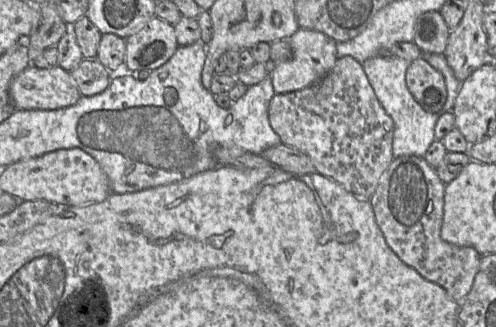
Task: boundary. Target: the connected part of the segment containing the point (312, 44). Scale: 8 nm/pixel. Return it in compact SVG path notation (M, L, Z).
M299 28L292 36L282 40L289 41L292 58L272 64L270 77L276 94L293 92L314 85L332 70L339 59L336 42L321 32Z

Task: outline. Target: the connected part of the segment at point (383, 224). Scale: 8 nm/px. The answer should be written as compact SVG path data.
M404 155L393 158L381 175L369 201L376 223L391 250L425 279L442 286L460 303L470 292L479 270L480 255L473 247L457 246L441 238L446 184L424 157Z

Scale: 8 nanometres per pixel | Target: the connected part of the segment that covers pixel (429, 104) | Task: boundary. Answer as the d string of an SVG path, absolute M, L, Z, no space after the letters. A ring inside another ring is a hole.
M423 57L409 64L406 71L406 85L425 111L437 113L443 108L447 99L444 76Z

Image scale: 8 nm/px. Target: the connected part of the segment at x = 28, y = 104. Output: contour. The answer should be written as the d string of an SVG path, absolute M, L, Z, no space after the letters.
M33 65L12 80L9 95L16 110L58 110L76 104L82 97L70 72L60 66L40 69Z

